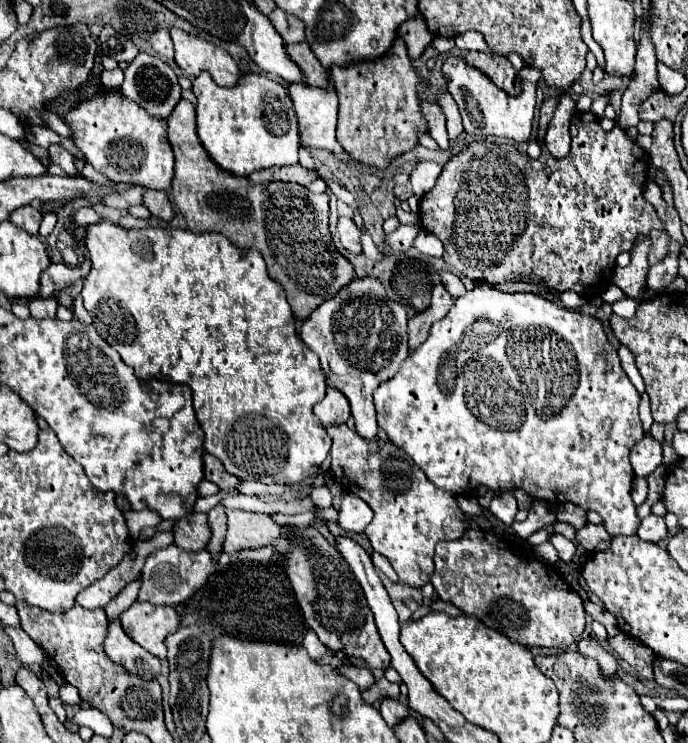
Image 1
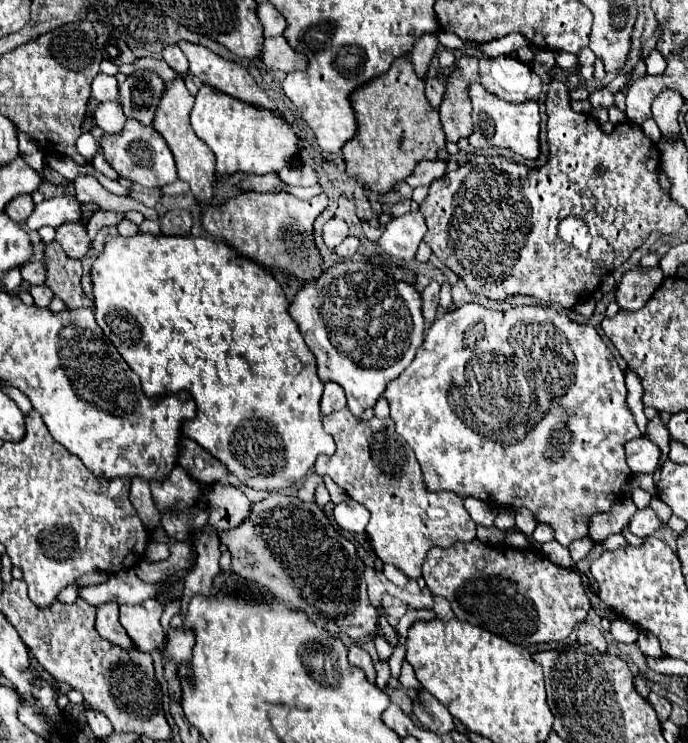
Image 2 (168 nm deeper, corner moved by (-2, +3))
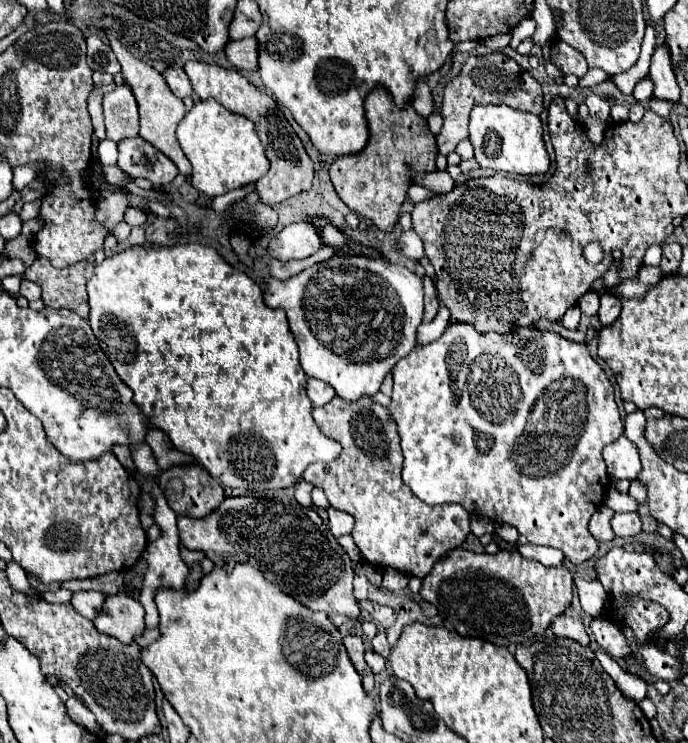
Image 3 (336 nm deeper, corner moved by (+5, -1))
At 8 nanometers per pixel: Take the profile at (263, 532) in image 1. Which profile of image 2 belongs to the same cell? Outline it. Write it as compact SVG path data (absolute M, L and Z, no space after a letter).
M214 483L208 493L208 523L218 531L228 531L240 527L252 511L252 503L242 491L228 483Z

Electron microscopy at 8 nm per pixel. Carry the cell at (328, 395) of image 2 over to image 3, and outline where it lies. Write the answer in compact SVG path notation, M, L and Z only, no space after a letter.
M309 377L307 379L307 395L309 395L311 403L315 407L319 407L319 405L325 405L327 401L331 401L331 397L335 397L335 391L327 383Z

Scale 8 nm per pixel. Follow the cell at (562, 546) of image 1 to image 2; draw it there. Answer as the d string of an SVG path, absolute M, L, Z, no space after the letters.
M466 303L454 311L446 311L440 319L432 323L428 333L424 335L424 343L420 345L414 361L400 373L400 377L396 377L386 385L382 397L390 405L390 419L396 423L396 431L414 449L426 487L430 491L454 491L460 497L482 499L492 507L512 507L512 509L526 507L534 513L538 521L548 523L554 529L556 541L564 547L568 547L574 539L588 535L586 521L590 515L598 511L610 511L612 505L624 495L632 475L626 463L624 445L630 439L642 437L626 401L628 389L624 385L624 373L614 361L614 355L610 353L606 343L600 339L598 331L592 325L582 325L568 319L566 313L538 305L494 311L478 303Z

